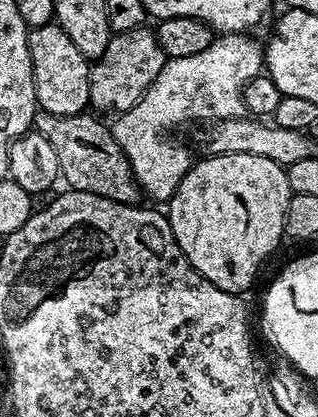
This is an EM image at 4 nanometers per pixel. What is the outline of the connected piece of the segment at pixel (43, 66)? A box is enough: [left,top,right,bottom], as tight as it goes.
[28,22,90,117]

